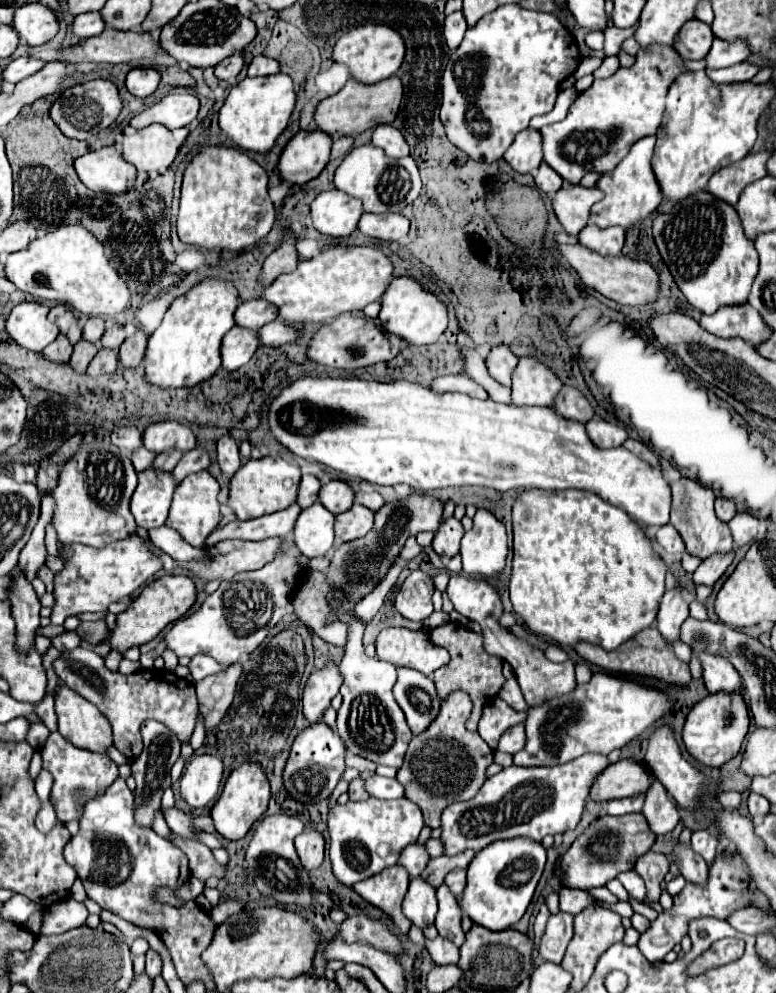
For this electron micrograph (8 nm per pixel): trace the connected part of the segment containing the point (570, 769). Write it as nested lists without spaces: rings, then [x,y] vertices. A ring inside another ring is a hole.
[[[587,753],[555,767],[505,767],[501,773],[489,777],[471,801],[449,805],[443,811],[441,841],[445,843],[445,855],[457,855],[465,849],[481,851],[499,839],[531,837],[541,841],[545,835],[575,829],[585,809],[591,783],[607,765],[607,755]]]

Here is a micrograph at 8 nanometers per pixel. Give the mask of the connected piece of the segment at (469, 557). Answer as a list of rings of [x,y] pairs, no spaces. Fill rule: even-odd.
[[[477,509],[473,529],[461,539],[463,573],[469,577],[491,577],[501,573],[507,559],[505,525],[487,509]]]

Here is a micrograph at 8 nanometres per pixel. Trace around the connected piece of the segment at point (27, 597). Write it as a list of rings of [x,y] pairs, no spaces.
[[[19,571],[11,583],[11,603],[13,603],[13,619],[17,623],[17,639],[15,649],[17,653],[27,653],[35,647],[35,635],[39,629],[39,597],[33,591],[33,585],[27,583],[25,575]]]

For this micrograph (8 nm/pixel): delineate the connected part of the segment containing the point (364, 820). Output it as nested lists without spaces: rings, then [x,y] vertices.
[[[375,799],[367,801],[347,801],[345,805],[335,805],[329,809],[327,831],[329,831],[329,857],[333,863],[333,873],[343,885],[355,885],[367,877],[373,877],[381,869],[397,863],[403,847],[417,841],[423,827],[421,809],[409,799]]]

